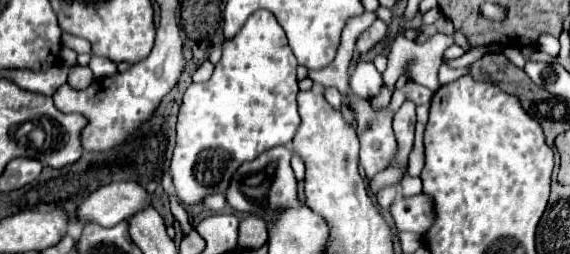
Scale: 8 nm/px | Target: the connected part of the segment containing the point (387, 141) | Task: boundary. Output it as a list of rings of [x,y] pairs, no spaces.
[[[410,80],[403,89],[394,92],[389,105],[383,107],[381,111],[375,111],[373,105],[371,105],[371,101],[361,99],[361,97],[355,95],[353,91],[349,91],[349,93],[343,97],[343,101],[351,107],[351,111],[353,111],[353,115],[355,115],[355,123],[357,123],[355,131],[357,131],[357,137],[359,137],[359,141],[361,141],[361,157],[359,157],[359,163],[361,163],[361,167],[365,169],[367,175],[375,175],[377,171],[385,169],[387,163],[391,161],[391,157],[393,157],[395,151],[397,151],[397,143],[395,143],[395,135],[393,135],[392,129],[392,119],[400,105],[402,105],[405,99],[412,100],[417,106],[429,103],[431,95],[433,95],[433,93],[431,93],[429,89]]]

